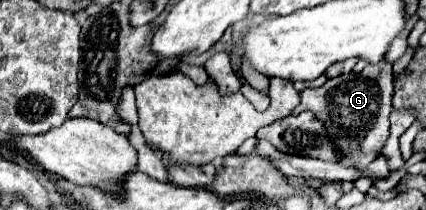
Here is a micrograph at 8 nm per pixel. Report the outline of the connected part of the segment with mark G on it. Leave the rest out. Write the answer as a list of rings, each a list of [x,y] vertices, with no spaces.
[[[389,63],[367,65],[361,73],[347,73],[329,79],[319,89],[303,89],[299,93],[301,103],[291,111],[293,115],[301,111],[311,111],[319,121],[325,123],[331,143],[339,153],[339,165],[343,167],[367,167],[377,159],[381,147],[389,137],[389,113],[393,95],[393,73]]]

